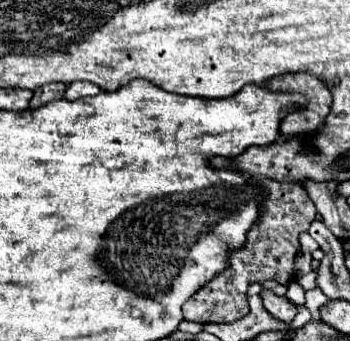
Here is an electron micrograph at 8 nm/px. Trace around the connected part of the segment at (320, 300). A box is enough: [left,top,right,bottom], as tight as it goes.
[305,288,329,320]

